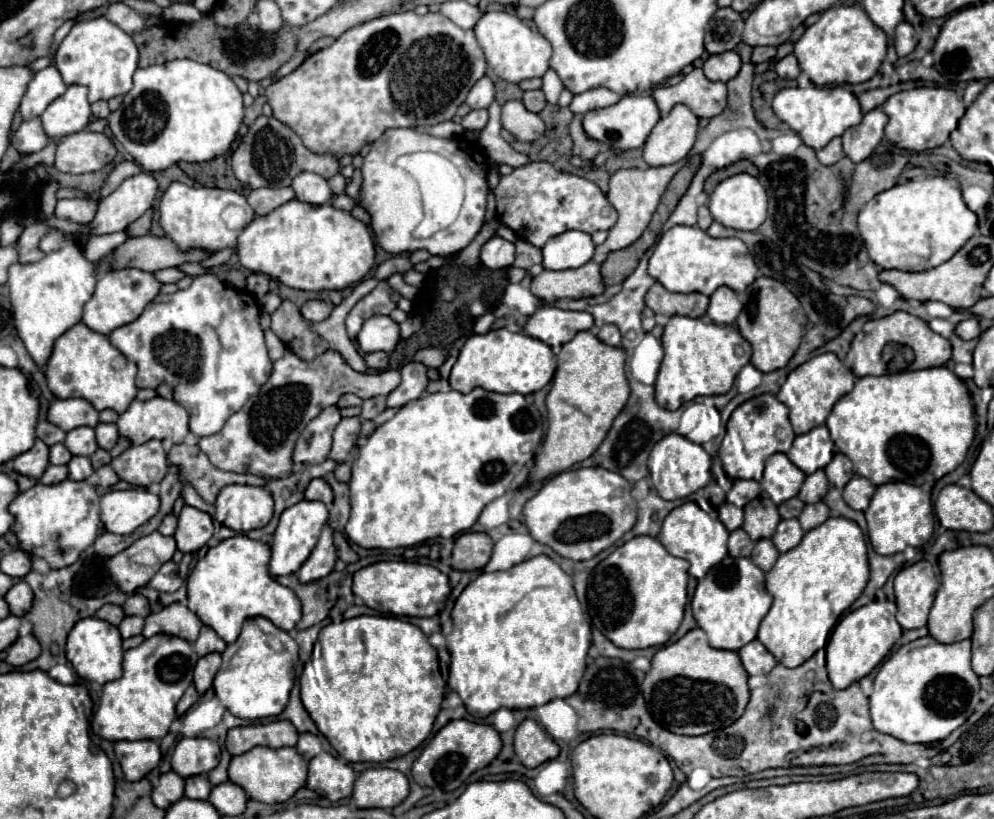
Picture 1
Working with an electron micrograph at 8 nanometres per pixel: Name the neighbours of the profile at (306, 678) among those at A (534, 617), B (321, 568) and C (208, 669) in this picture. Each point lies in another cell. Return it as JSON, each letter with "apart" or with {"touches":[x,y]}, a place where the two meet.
{"A":{"touches":[436,653]},"B":"apart","C":"apart"}

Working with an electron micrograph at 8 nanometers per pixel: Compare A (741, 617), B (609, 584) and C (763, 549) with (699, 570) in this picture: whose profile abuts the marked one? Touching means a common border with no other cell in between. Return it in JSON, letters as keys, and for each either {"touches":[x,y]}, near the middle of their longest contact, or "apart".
{"A":{"touches":[712,567]},"B":{"touches":[674,555]},"C":"apart"}

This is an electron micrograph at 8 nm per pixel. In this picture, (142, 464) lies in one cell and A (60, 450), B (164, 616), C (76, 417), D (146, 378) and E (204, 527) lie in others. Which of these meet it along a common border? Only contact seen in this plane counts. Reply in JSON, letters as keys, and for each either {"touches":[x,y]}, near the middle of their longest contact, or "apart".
{"A":"apart","B":"apart","C":"apart","D":"apart","E":"apart"}

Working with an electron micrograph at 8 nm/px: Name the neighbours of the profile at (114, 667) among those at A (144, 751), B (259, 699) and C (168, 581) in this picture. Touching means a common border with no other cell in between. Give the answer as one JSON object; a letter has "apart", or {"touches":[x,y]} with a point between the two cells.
{"A":"apart","B":"apart","C":"apart"}

